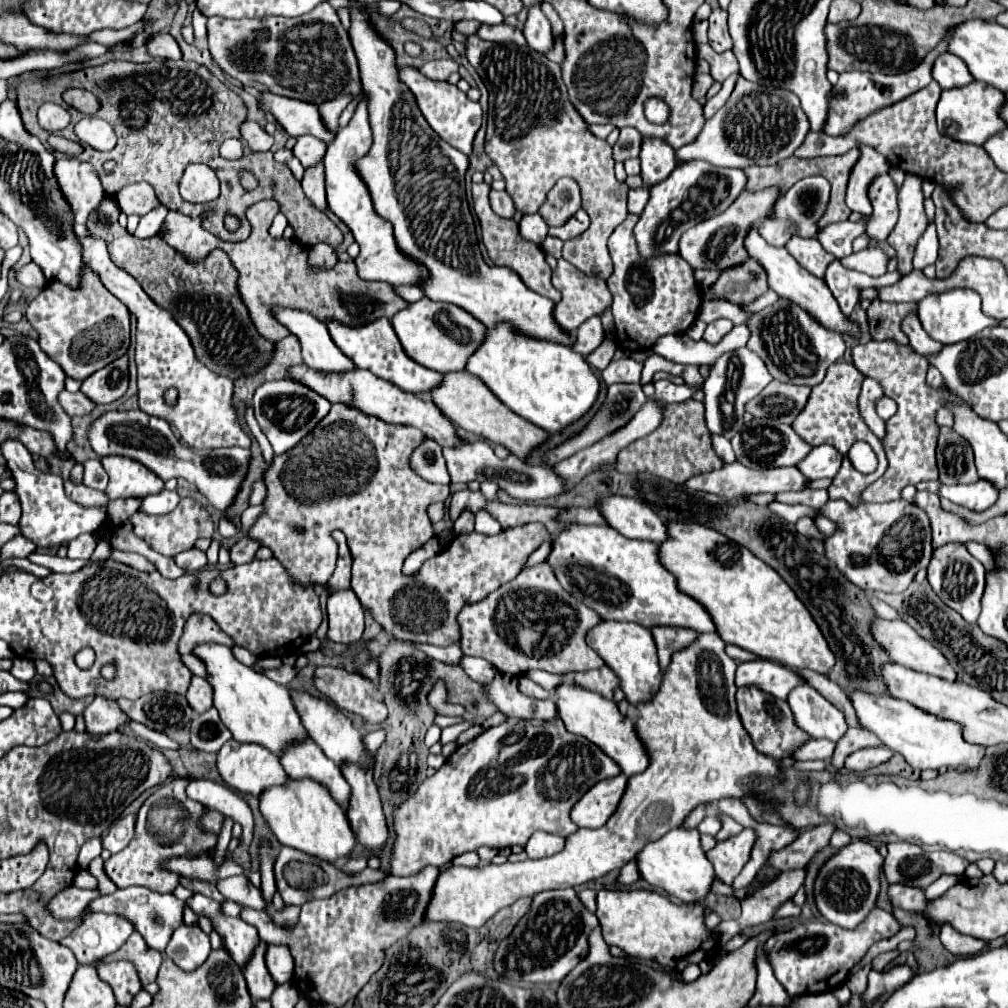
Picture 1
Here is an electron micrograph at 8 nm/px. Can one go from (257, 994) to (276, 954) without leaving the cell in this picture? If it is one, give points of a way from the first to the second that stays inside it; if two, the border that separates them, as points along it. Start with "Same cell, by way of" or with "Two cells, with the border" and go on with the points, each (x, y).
Two cells, with the border (270, 942), (266, 950), (265, 963), (268, 972), (270, 973), (270, 976), (274, 979), (274, 982), (277, 985)

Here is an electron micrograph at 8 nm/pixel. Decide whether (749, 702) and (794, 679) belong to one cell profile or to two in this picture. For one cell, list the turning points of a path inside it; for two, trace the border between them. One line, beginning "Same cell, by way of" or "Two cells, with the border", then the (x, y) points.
Two cells, with the border (742, 688), (757, 688), (762, 692), (766, 692), (766, 694), (771, 694), (776, 698), (787, 700)

